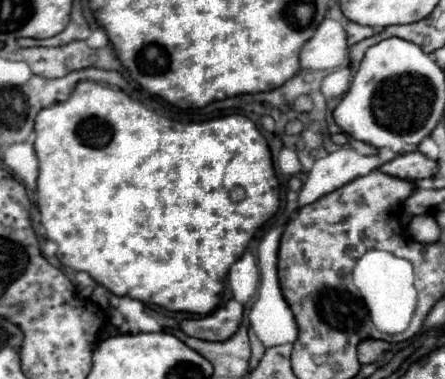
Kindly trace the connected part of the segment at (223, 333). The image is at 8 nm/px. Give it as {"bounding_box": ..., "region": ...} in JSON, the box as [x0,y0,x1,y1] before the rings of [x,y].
{"bounding_box":[181,300,243,340],"region":[[[229,300],[221,308],[201,318],[189,318],[181,322],[181,330],[187,336],[201,340],[227,340],[239,330],[243,306],[237,300]]]}

